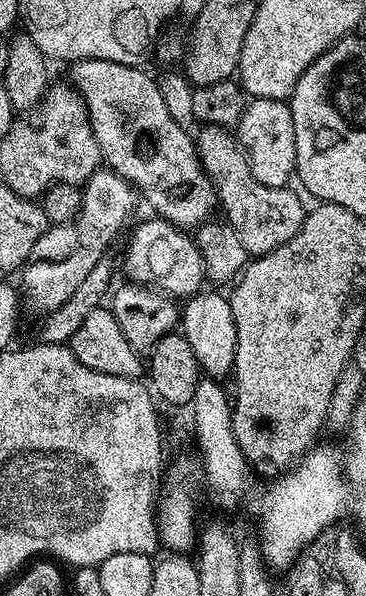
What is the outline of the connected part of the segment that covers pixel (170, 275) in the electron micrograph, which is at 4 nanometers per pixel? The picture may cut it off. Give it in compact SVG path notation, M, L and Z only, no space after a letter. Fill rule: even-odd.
M152 218L145 220L133 232L129 245L125 248L125 277L126 281L143 284L150 288L158 289L174 298L188 298L200 291L206 283L203 258L197 249L197 241L186 229L177 228L167 220Z

